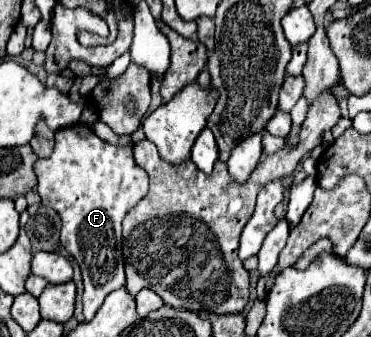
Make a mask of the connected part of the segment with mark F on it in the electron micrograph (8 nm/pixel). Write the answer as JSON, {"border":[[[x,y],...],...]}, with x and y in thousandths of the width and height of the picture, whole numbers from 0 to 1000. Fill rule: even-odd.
{"border":[[[194,371],[151,389],[151,436],[135,466],[102,472],[92,490],[102,519],[102,573],[124,614],[140,614],[167,644],[167,697],[162,721],[173,739],[205,769],[226,822],[226,953],[243,953],[264,911],[280,899],[286,875],[307,858],[334,852],[334,763],[323,745],[329,721],[329,650],[345,638],[377,591],[399,573],[399,513],[367,490],[356,466],[356,436],[307,436],[275,418],[248,377],[237,371]]]}

